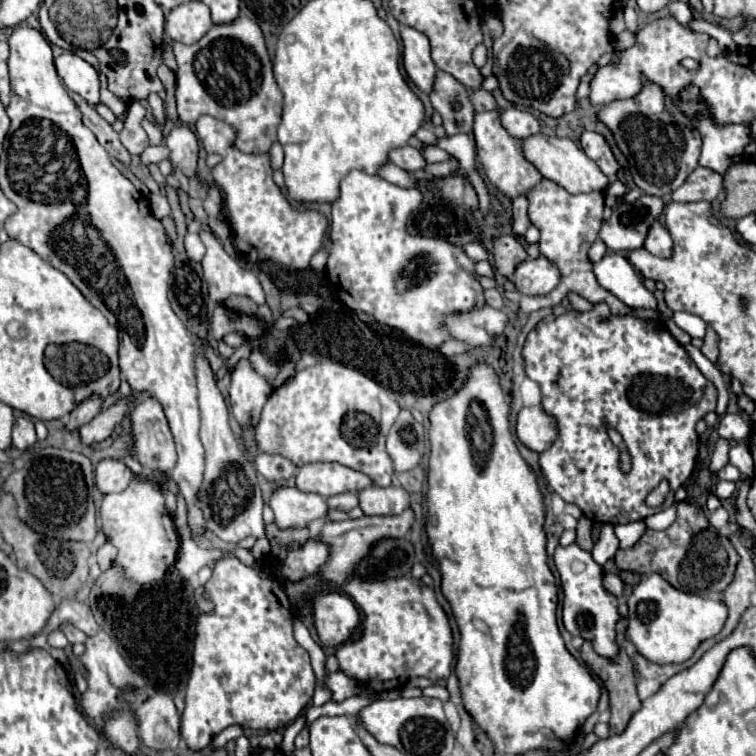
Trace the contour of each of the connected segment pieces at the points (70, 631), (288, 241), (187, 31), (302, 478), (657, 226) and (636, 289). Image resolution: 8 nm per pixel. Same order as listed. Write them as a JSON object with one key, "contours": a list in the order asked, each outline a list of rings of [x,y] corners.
{"contours":[[[[63,625],[63,627],[61,627],[61,631],[67,635],[69,643],[85,643],[85,641],[89,639],[89,637],[87,637],[83,631],[75,629],[73,625]]],[[[205,115],[195,123],[195,129],[207,153],[223,155],[223,161],[213,167],[213,179],[223,193],[239,257],[251,263],[271,259],[287,269],[307,269],[311,257],[321,249],[327,237],[327,219],[317,211],[297,211],[281,195],[273,181],[269,155],[247,155],[233,149],[235,131],[231,125]]],[[[185,1],[165,17],[165,33],[179,43],[197,43],[213,27],[209,7],[199,1]]],[[[309,463],[299,467],[297,487],[303,493],[317,493],[321,497],[331,497],[345,491],[363,491],[371,487],[369,475],[349,469],[339,463]]],[[[653,223],[647,241],[645,241],[645,249],[651,251],[655,257],[671,257],[673,255],[673,241],[667,229],[661,227],[661,223]]],[[[619,253],[605,255],[599,263],[593,265],[597,283],[611,291],[617,299],[623,299],[633,309],[657,309],[657,301],[651,291],[647,291],[637,277],[633,265]]]]}

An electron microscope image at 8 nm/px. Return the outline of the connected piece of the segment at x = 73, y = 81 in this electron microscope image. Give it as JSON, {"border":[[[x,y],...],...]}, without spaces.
{"border":[[[63,53],[55,57],[55,69],[69,93],[79,95],[93,107],[99,105],[99,77],[87,61],[83,61],[75,53]]]}

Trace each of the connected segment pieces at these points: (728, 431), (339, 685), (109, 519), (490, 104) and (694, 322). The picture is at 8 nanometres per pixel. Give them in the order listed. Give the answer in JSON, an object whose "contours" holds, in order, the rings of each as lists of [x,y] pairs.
{"contours":[[[[723,415],[721,419],[719,419],[719,425],[717,425],[717,433],[723,437],[723,439],[735,439],[735,441],[739,441],[739,439],[745,439],[747,435],[749,435],[749,425],[747,425],[747,421],[745,421],[745,417],[741,417],[741,415]]],[[[341,671],[327,673],[325,687],[331,689],[331,701],[335,701],[335,703],[341,703],[341,701],[345,701],[347,697],[353,697],[353,695],[361,693],[359,685],[357,685],[353,679],[349,679],[347,675],[343,675]]],[[[135,477],[125,491],[105,495],[101,501],[101,519],[105,535],[119,551],[115,563],[125,569],[129,579],[137,583],[157,581],[175,563],[179,535],[165,509],[165,495],[155,483]]],[[[477,89],[471,93],[471,101],[473,101],[473,107],[475,111],[499,111],[495,99],[491,93],[487,93],[485,89]]],[[[673,313],[673,321],[675,321],[685,333],[689,333],[691,337],[699,337],[699,339],[705,337],[707,325],[705,325],[705,321],[703,321],[701,317],[691,315],[691,313]]]]}

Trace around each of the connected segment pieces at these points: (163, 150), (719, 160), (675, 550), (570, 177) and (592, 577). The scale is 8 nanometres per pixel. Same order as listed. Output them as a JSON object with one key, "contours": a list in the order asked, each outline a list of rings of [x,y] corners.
{"contours":[[[[159,145],[159,147],[147,147],[141,155],[141,163],[143,165],[149,165],[149,163],[159,163],[163,159],[169,157],[169,151],[165,145]]],[[[709,117],[697,119],[703,137],[703,151],[699,157],[701,167],[713,171],[727,171],[731,163],[745,157],[745,143],[751,141],[751,129],[745,125],[717,127]]],[[[683,501],[677,505],[677,519],[675,523],[669,527],[669,537],[667,537],[667,529],[665,531],[653,531],[647,529],[643,533],[643,537],[631,547],[631,549],[619,549],[615,563],[621,571],[635,571],[635,573],[659,573],[663,579],[667,579],[673,587],[677,587],[677,567],[681,563],[681,559],[685,557],[689,543],[693,539],[693,535],[697,535],[697,531],[707,529],[709,521],[703,513],[703,509],[695,503]]],[[[533,135],[525,141],[521,141],[525,157],[539,169],[539,173],[561,185],[565,191],[577,195],[577,193],[591,193],[591,191],[605,191],[609,187],[607,175],[597,167],[595,161],[591,161],[581,147],[577,147],[571,139],[559,139],[559,137],[545,137],[545,135]]],[[[571,543],[571,545],[567,545],[567,547],[561,547],[561,545],[559,545],[559,547],[555,549],[553,561],[555,561],[555,567],[557,567],[557,571],[559,571],[561,587],[563,587],[563,625],[565,625],[565,629],[567,629],[571,635],[581,635],[583,639],[591,641],[593,647],[595,647],[595,651],[597,651],[599,655],[609,657],[609,659],[615,657],[615,655],[619,653],[619,645],[617,645],[617,641],[615,641],[615,625],[617,625],[617,621],[621,619],[621,615],[619,615],[619,609],[617,609],[617,605],[619,605],[617,597],[611,595],[611,593],[607,593],[605,587],[603,587],[603,567],[597,565],[597,563],[593,561],[591,553],[583,551],[577,543]]]]}

